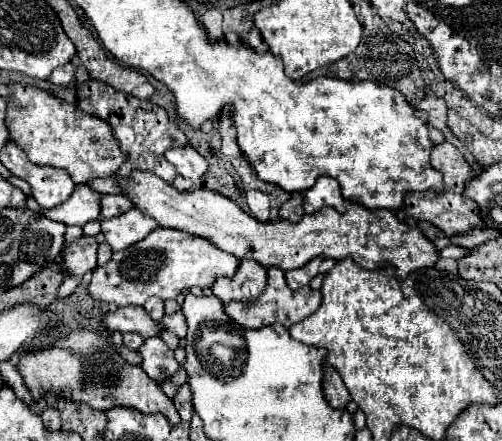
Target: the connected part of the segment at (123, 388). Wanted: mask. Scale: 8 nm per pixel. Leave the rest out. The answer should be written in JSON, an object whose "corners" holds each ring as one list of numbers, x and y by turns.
{"corners":[[73,330,69,338,57,340,53,348,23,352,17,362,17,370,25,380,25,386,31,390,35,400,41,400,45,394,59,394,63,400,85,402,91,408,109,410,113,406,139,408,143,414,163,412,171,424,179,422,179,414,173,402,161,392,159,384,151,380,143,368,127,364,115,350,109,346,95,330]]}

